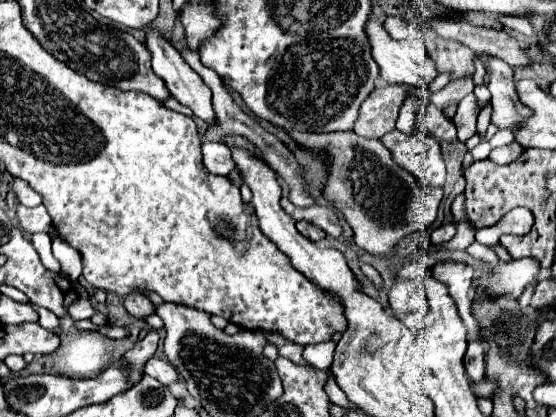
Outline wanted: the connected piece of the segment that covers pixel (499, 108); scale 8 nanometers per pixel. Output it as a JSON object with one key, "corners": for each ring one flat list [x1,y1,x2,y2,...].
{"corners":[[483,60,485,70,489,72,489,86,491,86,491,106,493,114,491,120,499,128,515,128,531,110,523,108,517,100,517,92,513,88,513,70,503,60]]}

